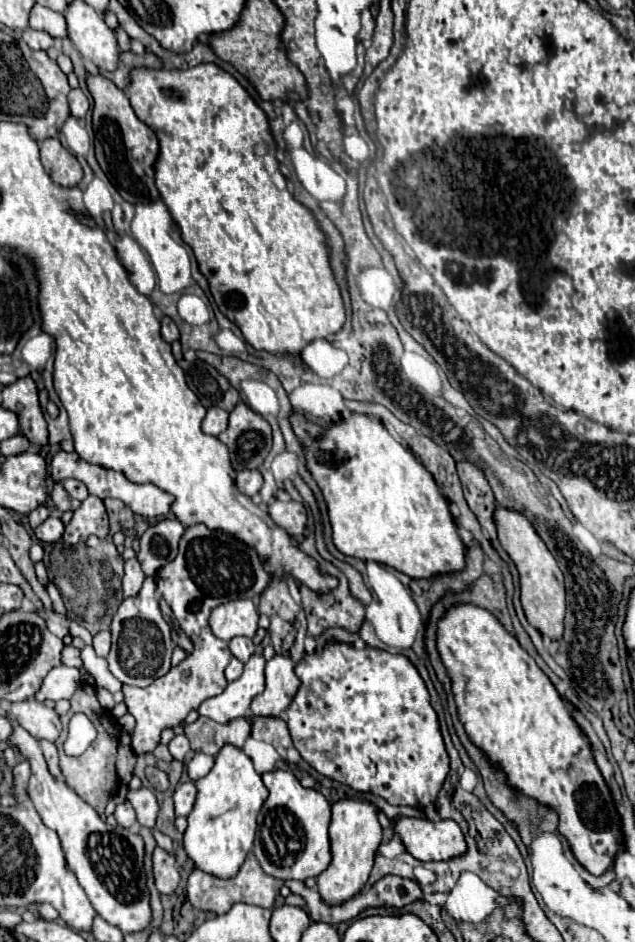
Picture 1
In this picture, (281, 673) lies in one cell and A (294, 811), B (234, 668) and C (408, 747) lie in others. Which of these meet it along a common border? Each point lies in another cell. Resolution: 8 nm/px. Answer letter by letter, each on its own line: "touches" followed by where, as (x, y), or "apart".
A: apart
B: apart
C: touches (297, 687)

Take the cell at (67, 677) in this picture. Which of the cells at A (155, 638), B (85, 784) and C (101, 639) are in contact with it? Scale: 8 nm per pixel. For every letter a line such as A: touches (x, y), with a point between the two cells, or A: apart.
A: apart
B: touches (74, 690)
C: apart

